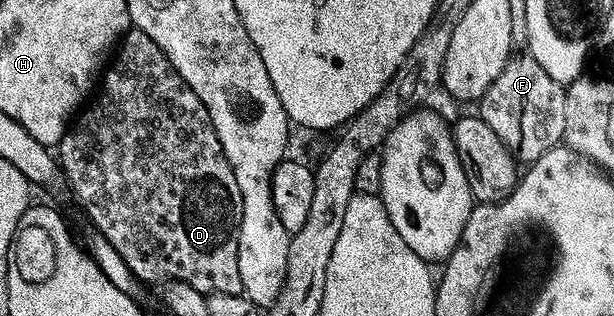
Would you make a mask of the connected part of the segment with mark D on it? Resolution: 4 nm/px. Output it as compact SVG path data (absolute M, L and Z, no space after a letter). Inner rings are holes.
M132 27L125 30L125 36L116 46L115 52L100 78L96 93L92 98L93 106L89 110L86 108L76 118L77 125L75 121L66 128L61 144L55 149L61 170L69 182L72 196L75 201L77 197L78 203L85 208L90 223L94 225L92 228L110 241L111 246L115 247L119 255L123 257L123 263L127 263L127 267L139 281L144 283L182 281L195 287L195 291L206 295L210 293L222 293L223 295L243 293L243 279L239 279L239 259L237 258L239 223L241 222L239 183L235 183L235 171L231 167L231 163L227 163L227 155L219 143L219 135L215 135L211 115L207 111L207 107L203 107L199 95L195 95L195 91L191 91L191 87L181 78L179 71L175 71L175 67L169 62L167 55L163 55L159 43L155 43L155 39L151 39L151 35Z

